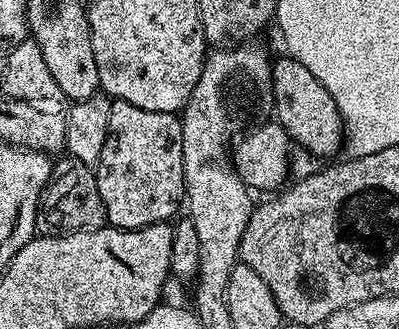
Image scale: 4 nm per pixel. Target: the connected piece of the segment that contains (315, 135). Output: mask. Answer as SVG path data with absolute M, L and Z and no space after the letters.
M290 56L282 57L276 57L271 67L275 92L274 117L283 125L287 137L296 147L316 155L327 154L338 146L340 149L345 142L345 131L343 117L333 96L329 94L325 84L321 84L321 80L317 80L317 76L313 76L313 72L305 68L305 64Z

